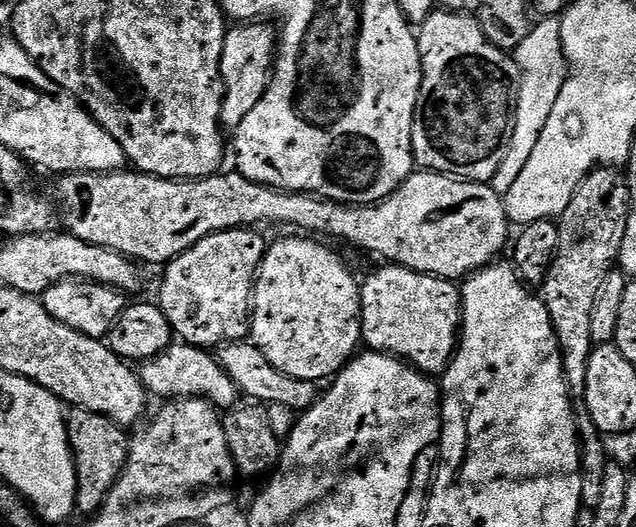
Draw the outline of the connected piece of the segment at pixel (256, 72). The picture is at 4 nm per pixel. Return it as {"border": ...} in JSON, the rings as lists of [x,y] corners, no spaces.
{"border":[[[244,20],[233,25],[224,37],[220,78],[224,82],[224,103],[220,113],[223,129],[234,132],[254,112],[254,104],[262,100],[278,53],[278,30],[268,20]]]}

